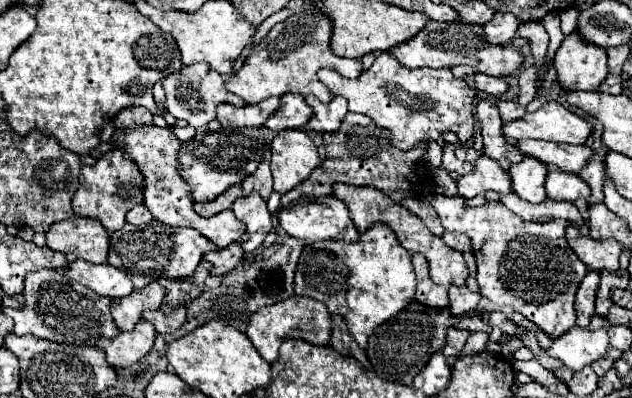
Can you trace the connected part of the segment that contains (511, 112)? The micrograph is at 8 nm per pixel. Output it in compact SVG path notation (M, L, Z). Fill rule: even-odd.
M499 99L497 101L497 107L499 107L499 113L501 113L501 119L507 123L507 121L513 121L513 119L519 119L521 115L525 115L525 107L519 105L517 101L505 101L505 99Z

